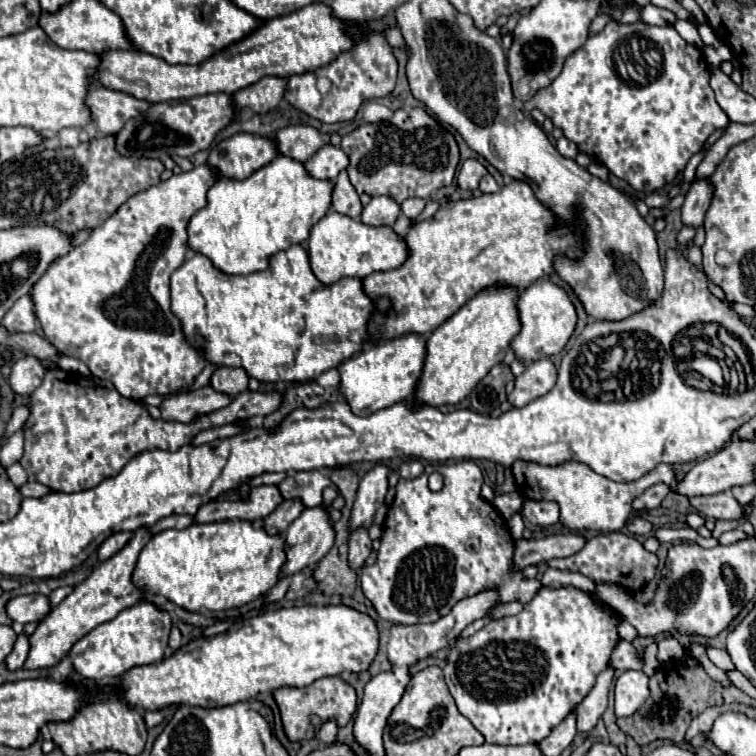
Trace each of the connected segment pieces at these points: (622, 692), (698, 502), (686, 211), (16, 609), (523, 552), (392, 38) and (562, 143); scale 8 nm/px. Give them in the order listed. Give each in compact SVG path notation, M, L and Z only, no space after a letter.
M641 669L625 671L615 681L615 715L627 717L633 715L649 695L649 677Z
M727 493L693 497L691 505L701 515L705 513L705 517L713 517L713 519L731 521L731 519L741 519L743 517L743 507L737 503L737 499L733 495L727 495Z
M699 179L691 185L691 189L685 195L685 203L681 207L681 217L685 225L699 227L703 223L705 211L709 209L713 199L713 191L715 187L709 179Z
M21 595L21 597L13 597L7 603L7 615L15 621L15 623L33 623L33 621L41 621L49 611L49 599L45 595Z
M579 533L549 535L545 539L519 539L515 549L515 565L523 569L527 565L539 565L553 557L571 557L585 547L585 537Z
M395 25L387 27L387 29L385 29L385 37L387 37L387 41L389 41L389 45L391 45L391 47L403 47L403 49L405 49L403 35L401 35L399 27L395 27Z
M559 137L559 139L557 139L557 151L559 151L563 157L567 157L567 159L575 159L575 157L579 155L577 145L573 145L573 141L569 141L567 137Z

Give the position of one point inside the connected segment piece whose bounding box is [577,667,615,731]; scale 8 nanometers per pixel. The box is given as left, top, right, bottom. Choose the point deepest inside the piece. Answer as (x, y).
(591, 708)

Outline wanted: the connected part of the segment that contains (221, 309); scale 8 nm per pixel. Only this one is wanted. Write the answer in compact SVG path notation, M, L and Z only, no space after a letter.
M301 245L271 255L269 267L259 273L227 275L219 271L209 257L195 253L171 275L171 311L181 323L183 337L205 361L219 365L213 371L209 385L229 397L237 397L248 389L249 377L263 383L277 379L305 383L327 369L339 367L345 359L365 347L365 321L369 321L369 309L373 309L373 303L361 293L361 279L347 277L333 285L321 285L313 277L309 257Z

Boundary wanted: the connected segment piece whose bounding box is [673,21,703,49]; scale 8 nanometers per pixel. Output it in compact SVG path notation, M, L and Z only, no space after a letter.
M677 21L675 25L675 31L687 41L687 43L691 43L691 45L695 45L695 47L703 47L703 41L701 41L701 37L699 37L699 33L697 33L697 29L691 25L691 23L687 23L687 21Z

